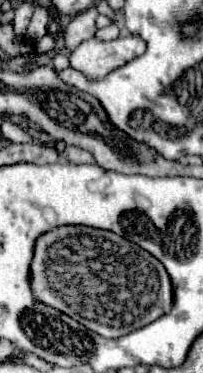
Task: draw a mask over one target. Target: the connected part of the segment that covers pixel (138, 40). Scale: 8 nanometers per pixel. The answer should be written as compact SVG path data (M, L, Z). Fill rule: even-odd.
M121 34L119 38L115 40L99 40L99 38L89 38L85 42L81 42L73 52L71 52L71 66L79 72L83 72L85 76L89 76L91 80L99 80L99 78L105 78L109 72L113 72L115 68L131 62L133 58L141 56L145 52L145 42L141 36L135 36L135 34Z

